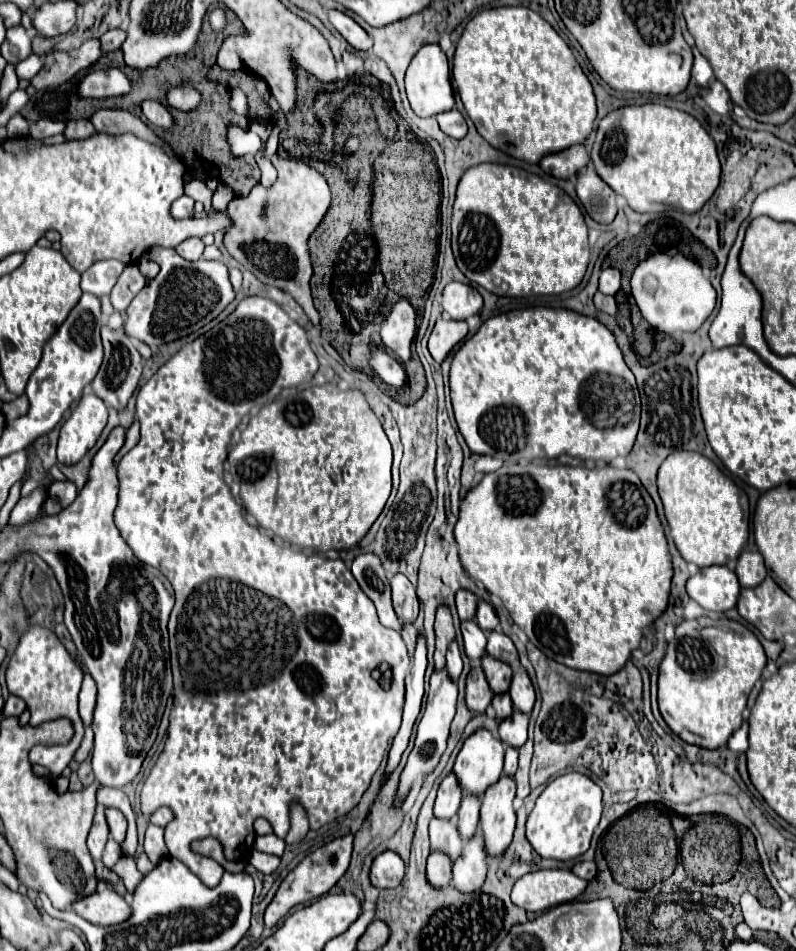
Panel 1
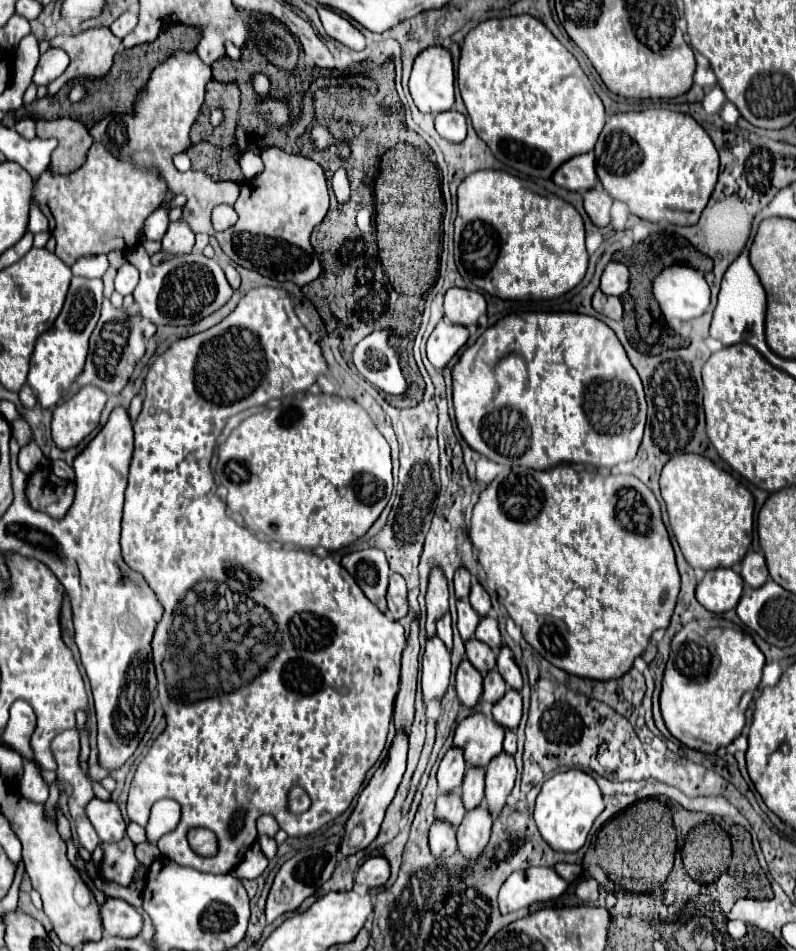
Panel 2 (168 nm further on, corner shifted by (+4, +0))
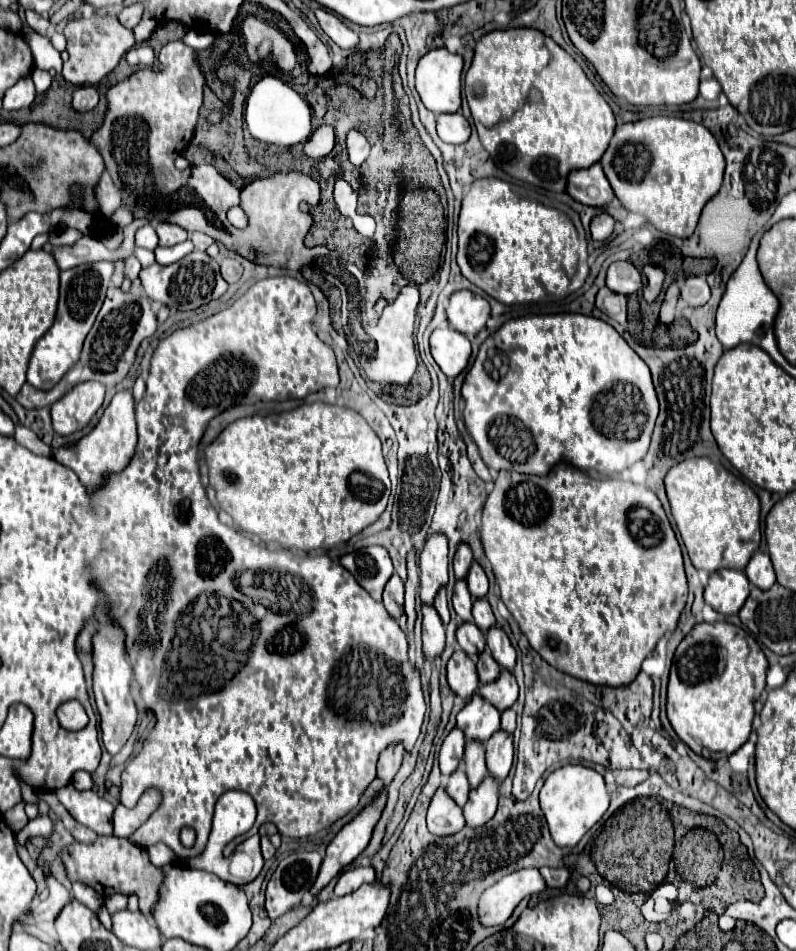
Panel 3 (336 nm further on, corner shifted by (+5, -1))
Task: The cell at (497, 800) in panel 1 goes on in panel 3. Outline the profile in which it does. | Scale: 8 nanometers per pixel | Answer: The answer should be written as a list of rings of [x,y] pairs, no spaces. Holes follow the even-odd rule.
[[[496,732],[486,744],[486,766],[492,778],[502,782],[512,768],[512,736],[506,732]]]

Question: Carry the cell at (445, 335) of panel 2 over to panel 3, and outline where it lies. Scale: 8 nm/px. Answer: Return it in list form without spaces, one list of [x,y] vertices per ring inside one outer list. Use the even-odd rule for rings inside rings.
[[[436,328],[430,336],[430,352],[448,380],[454,380],[468,364],[470,340],[454,328]]]

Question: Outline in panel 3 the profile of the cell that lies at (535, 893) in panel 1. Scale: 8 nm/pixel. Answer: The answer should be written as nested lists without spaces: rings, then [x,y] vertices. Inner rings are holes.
[[[536,868],[518,870],[504,876],[480,896],[480,922],[484,926],[504,924],[514,908],[532,894],[544,892],[546,882]]]

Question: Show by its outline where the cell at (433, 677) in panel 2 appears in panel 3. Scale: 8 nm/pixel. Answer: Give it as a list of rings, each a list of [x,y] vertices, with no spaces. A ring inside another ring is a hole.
[[[422,606],[422,654],[428,660],[440,658],[446,646],[446,636],[444,636],[444,626],[440,616],[436,614],[436,610],[432,606]]]

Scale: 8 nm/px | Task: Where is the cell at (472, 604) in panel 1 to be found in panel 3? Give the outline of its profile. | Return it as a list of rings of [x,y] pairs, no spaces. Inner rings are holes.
[[[460,544],[456,556],[454,556],[454,574],[456,574],[456,580],[460,578],[466,578],[468,570],[472,566],[472,552],[466,544]]]

